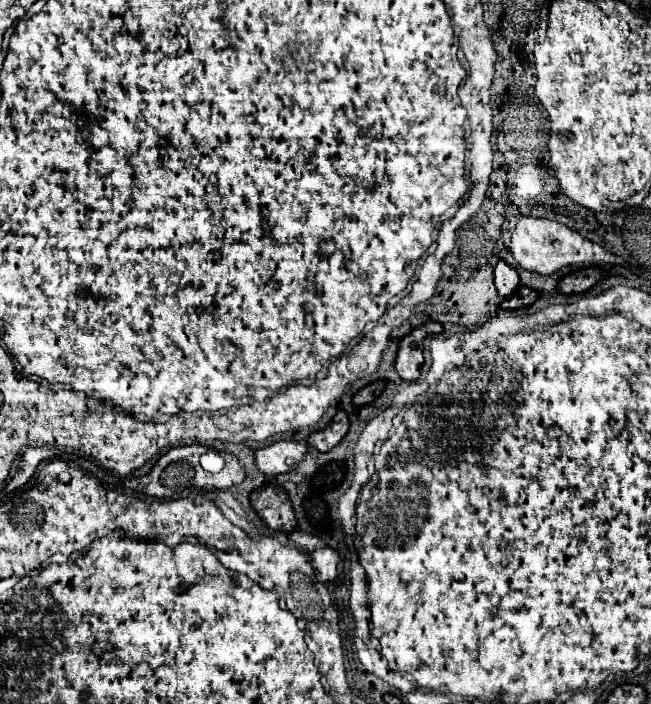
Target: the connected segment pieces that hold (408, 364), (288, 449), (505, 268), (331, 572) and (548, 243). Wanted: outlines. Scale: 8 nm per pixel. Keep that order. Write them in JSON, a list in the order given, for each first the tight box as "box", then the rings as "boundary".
[{"box":[395,322,443,380],"boundary":[[[427,322],[411,330],[405,338],[399,340],[399,350],[395,358],[395,370],[403,380],[417,380],[419,368],[423,364],[423,338],[429,334],[443,332],[443,324]]]},{"box":[255,442,307,476],"boundary":[[[273,442],[255,452],[255,464],[259,472],[267,476],[275,476],[297,468],[305,452],[307,446],[299,442]]]},{"box":[493,260,519,298],"boundary":[[[505,260],[497,262],[493,276],[495,276],[495,288],[499,290],[501,298],[511,296],[513,290],[519,286],[519,274],[517,274],[517,270],[511,268]]]},{"box":[309,546,339,582],"boundary":[[[323,546],[309,552],[309,556],[311,556],[311,566],[317,570],[321,582],[331,582],[337,576],[337,562],[339,562],[337,550]]]},{"box":[511,216,619,274],"boundary":[[[521,216],[511,238],[511,254],[517,260],[517,264],[525,270],[539,272],[539,274],[553,274],[563,266],[569,264],[619,264],[617,256],[605,250],[603,246],[583,238],[579,232],[547,218],[531,218],[531,216]]]}]

